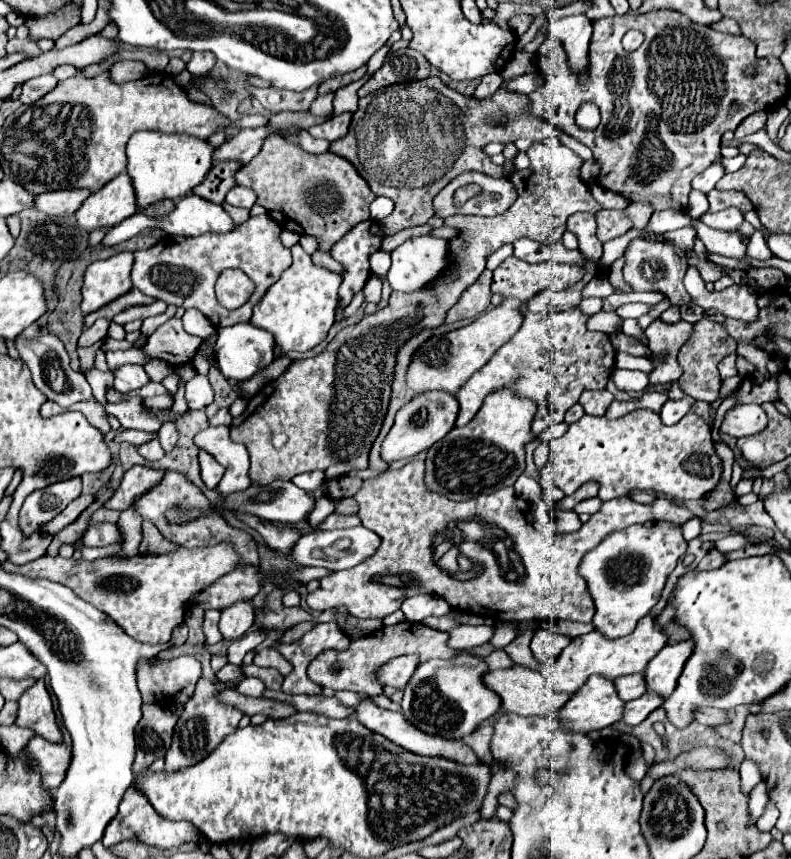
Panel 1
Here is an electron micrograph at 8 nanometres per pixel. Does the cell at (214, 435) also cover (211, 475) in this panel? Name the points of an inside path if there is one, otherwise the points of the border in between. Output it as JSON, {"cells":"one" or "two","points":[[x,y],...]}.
{"cells":"two","points":[[201,450],[209,452],[221,466],[225,467],[226,473],[223,474],[221,481],[215,489]]}

